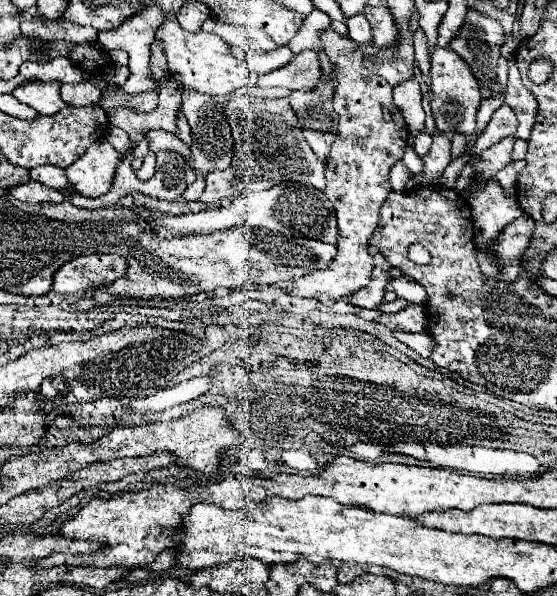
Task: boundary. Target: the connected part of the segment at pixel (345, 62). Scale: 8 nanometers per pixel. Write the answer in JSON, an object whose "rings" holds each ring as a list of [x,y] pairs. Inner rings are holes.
{"rings":[[[329,26],[327,30],[321,30],[319,38],[321,38],[321,46],[327,52],[327,56],[333,64],[335,76],[337,76],[337,86],[335,86],[335,94],[333,94],[333,108],[339,114],[339,126],[337,126],[337,140],[333,142],[331,156],[327,160],[327,168],[325,168],[327,186],[323,190],[327,194],[327,198],[331,200],[331,204],[335,206],[335,214],[337,214],[337,226],[339,226],[337,256],[333,258],[333,262],[325,270],[313,270],[311,274],[305,274],[299,280],[285,282],[285,292],[295,292],[295,294],[299,292],[299,298],[317,298],[325,306],[331,306],[331,302],[337,302],[345,296],[355,294],[359,288],[367,286],[371,280],[373,258],[369,256],[369,250],[367,250],[369,238],[371,238],[373,230],[377,228],[379,208],[381,208],[383,200],[387,198],[387,194],[391,192],[389,170],[395,162],[401,160],[409,136],[407,136],[405,120],[403,120],[399,108],[393,104],[393,88],[387,84],[387,80],[371,74],[365,68],[361,48],[355,42],[351,42],[349,38],[339,36],[333,30],[333,26]]]}

